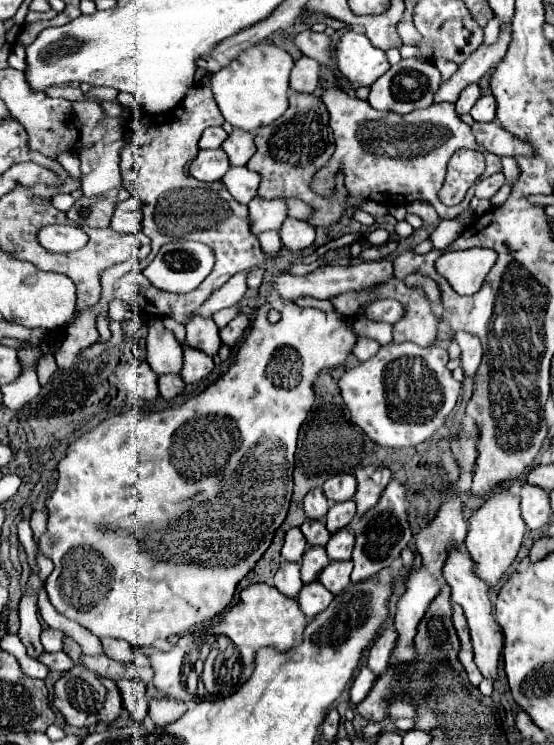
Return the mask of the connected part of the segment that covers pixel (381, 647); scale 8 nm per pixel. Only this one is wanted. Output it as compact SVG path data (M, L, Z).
M387 626L379 632L379 636L373 640L371 648L369 648L369 658L367 658L367 664L369 668L379 676L387 670L387 662L389 662L389 656L391 656L391 650L395 646L395 640L397 640L397 632Z

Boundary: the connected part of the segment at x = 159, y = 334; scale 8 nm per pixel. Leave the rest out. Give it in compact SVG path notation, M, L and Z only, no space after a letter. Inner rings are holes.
M151 320L147 334L147 362L161 374L179 374L183 366L183 346L175 340L171 330L163 328L161 320Z

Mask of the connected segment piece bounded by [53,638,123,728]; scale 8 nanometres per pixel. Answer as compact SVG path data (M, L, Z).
M65 638L65 648L63 648L73 660L75 660L75 668L65 672L57 684L55 684L55 700L53 704L57 706L57 710L65 716L67 724L69 726L75 726L75 728L85 728L85 726L93 726L97 722L113 722L121 708L123 708L123 702L121 702L121 696L119 696L119 690L115 686L113 680L107 680L107 678L99 678L97 674L89 672L87 668L83 668L79 664L79 654L81 654L81 646L77 642L73 642L71 638Z

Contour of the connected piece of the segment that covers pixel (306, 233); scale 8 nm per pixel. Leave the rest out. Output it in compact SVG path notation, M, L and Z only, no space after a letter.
M287 218L279 230L279 236L287 250L299 252L299 250L309 248L315 242L315 228L303 220Z

